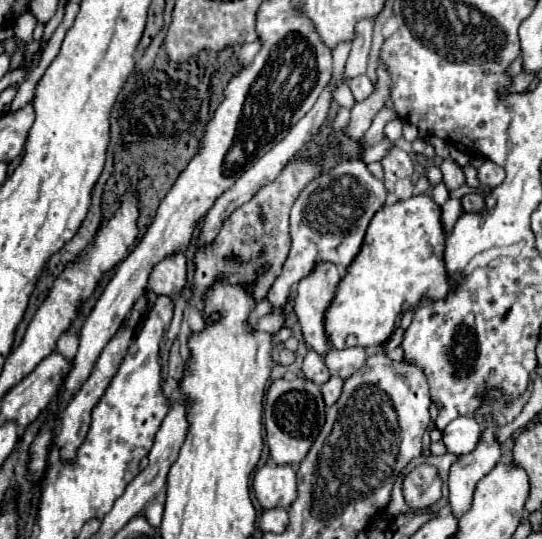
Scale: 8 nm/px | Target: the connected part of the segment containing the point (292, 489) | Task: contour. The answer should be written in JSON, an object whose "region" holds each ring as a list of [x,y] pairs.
{"region":[[[266,464],[256,470],[252,486],[264,510],[290,508],[296,500],[296,472],[292,466]]]}

